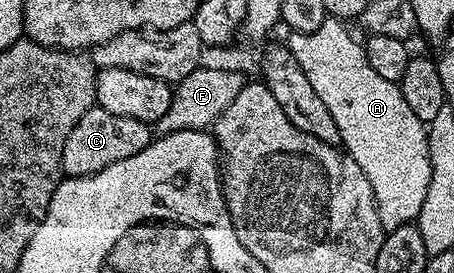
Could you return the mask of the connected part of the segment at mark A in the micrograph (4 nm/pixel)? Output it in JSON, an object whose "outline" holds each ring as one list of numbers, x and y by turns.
{"outline":[[332,16,326,17,319,28,306,34,290,33,287,39,289,51,299,60,299,68,303,68,307,80,311,80,311,88,319,92,319,100,327,104,327,112,335,116,335,124,339,124,341,146,349,154,359,168,363,168,363,176,371,184,371,192,375,192,375,204,379,212,381,227,386,232,416,223,419,212,423,208,423,199,427,196,427,184,431,184,431,156,429,155,429,132,426,123,411,112,407,100,403,100,403,92,398,83,383,80,371,64,367,64,364,45,349,35,344,21]]}

